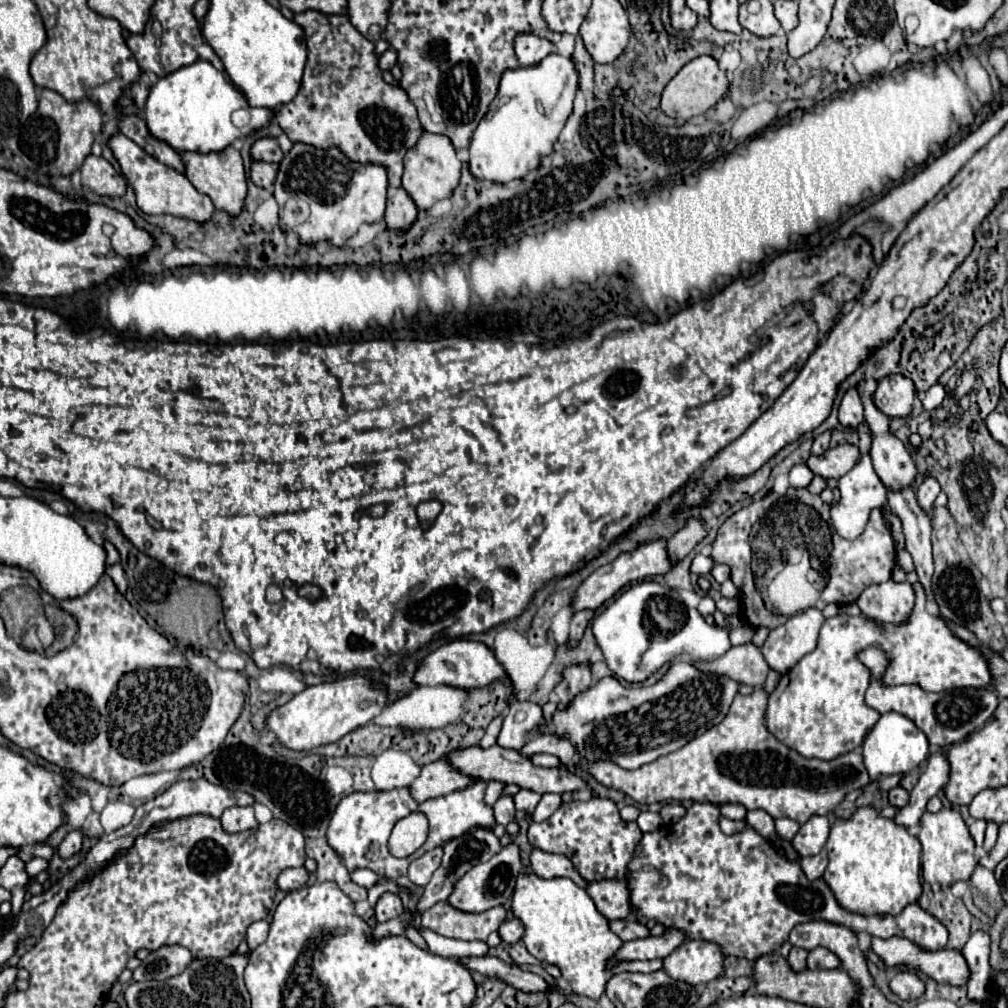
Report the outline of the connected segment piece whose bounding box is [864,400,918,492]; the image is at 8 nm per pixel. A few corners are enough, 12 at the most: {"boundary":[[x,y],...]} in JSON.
{"boundary":[[872,400],[864,418],[872,430],[870,458],[894,492],[914,486],[918,466],[888,432],[890,418]]}

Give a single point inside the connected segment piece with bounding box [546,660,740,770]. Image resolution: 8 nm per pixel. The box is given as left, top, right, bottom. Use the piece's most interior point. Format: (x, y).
(631, 725)

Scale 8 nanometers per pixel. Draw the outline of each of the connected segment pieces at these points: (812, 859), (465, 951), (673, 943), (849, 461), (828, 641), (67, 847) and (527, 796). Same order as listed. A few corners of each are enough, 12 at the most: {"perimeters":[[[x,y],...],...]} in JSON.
{"perimeters":[[[820,854],[802,858],[800,866],[808,880],[824,876],[828,856]],[[420,930],[428,950],[446,958],[486,956],[486,942],[444,938]],[[680,930],[624,942],[608,960],[622,962],[666,958],[684,942]],[[852,444],[830,448],[824,456],[810,456],[808,468],[840,480],[858,462]],[[924,610],[900,626],[824,622],[768,696],[770,734],[806,758],[860,748],[880,714],[858,652],[886,686],[990,686],[982,654]],[[74,830],[58,846],[60,858],[82,848],[82,832]],[[520,790],[514,796],[516,810],[534,812],[540,794]]]}

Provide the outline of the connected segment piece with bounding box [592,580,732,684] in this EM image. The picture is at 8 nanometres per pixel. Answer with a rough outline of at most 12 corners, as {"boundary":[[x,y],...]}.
{"boundary":[[674,588],[622,592],[592,620],[608,668],[628,684],[680,654],[732,648]]}

